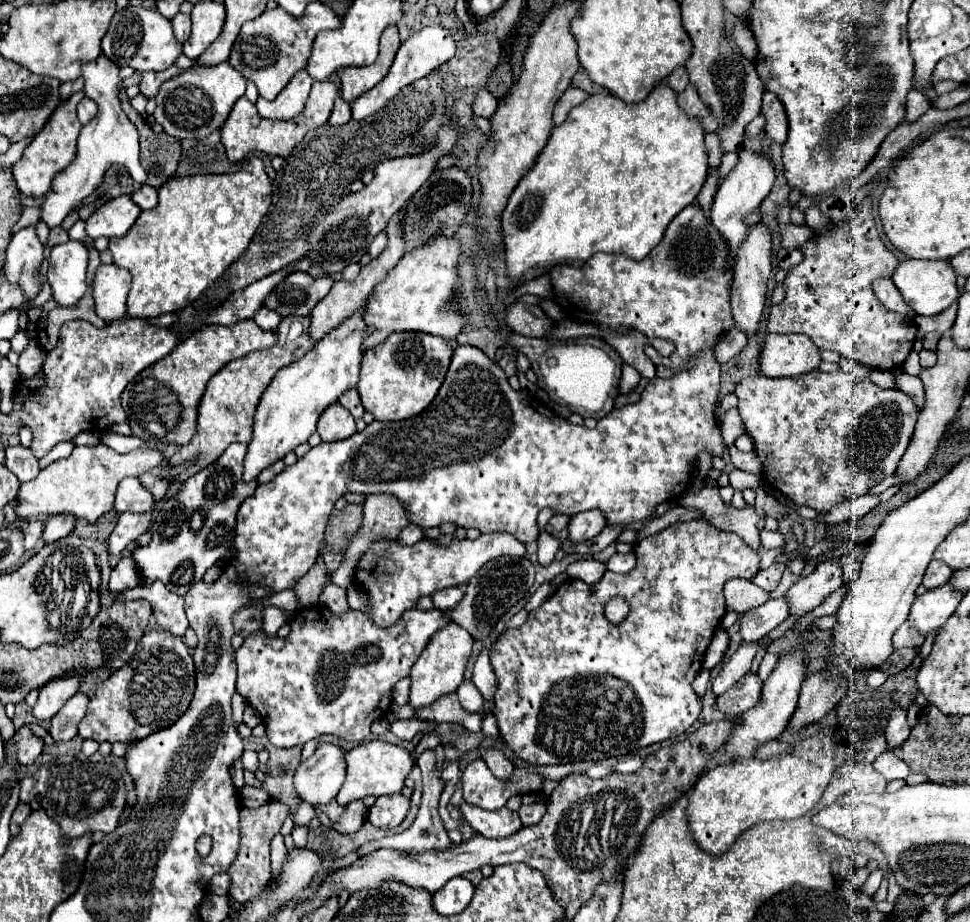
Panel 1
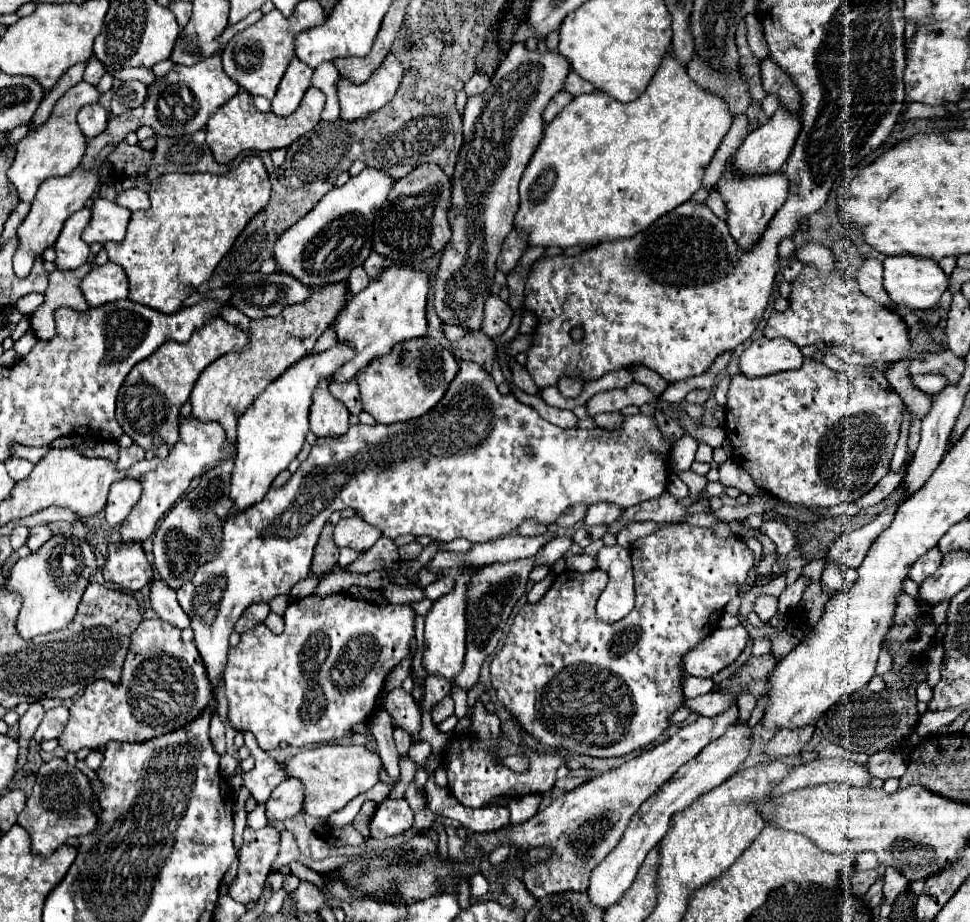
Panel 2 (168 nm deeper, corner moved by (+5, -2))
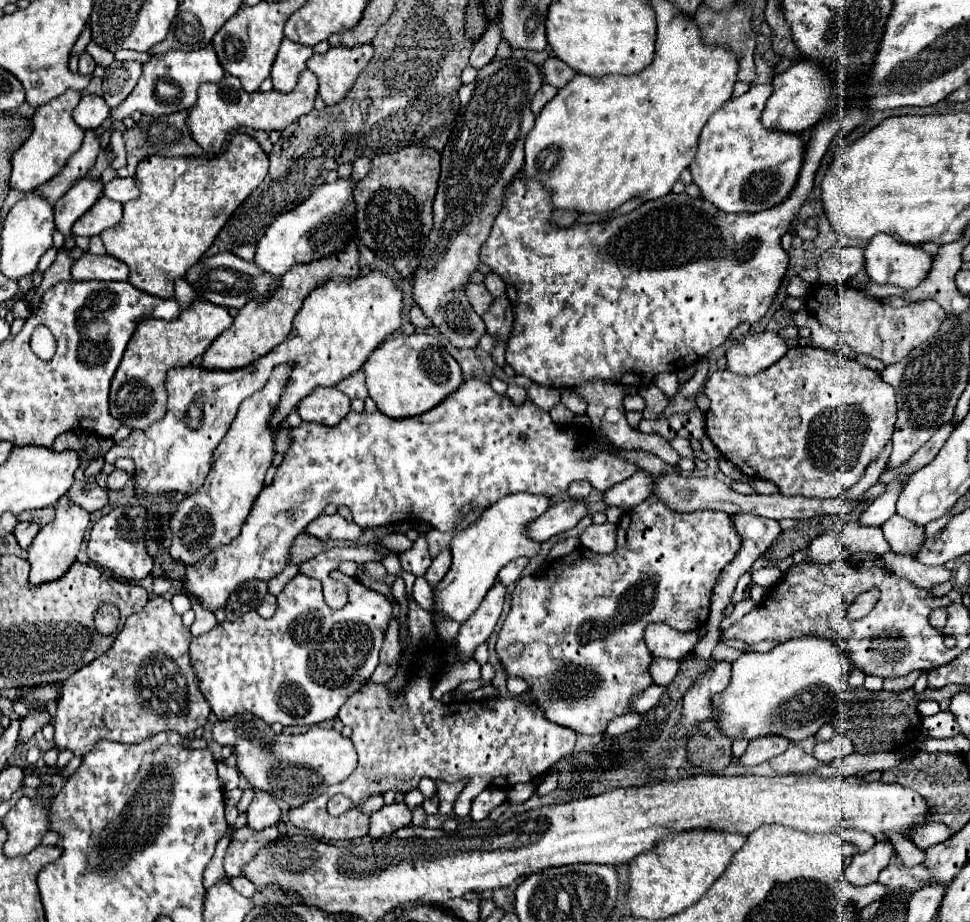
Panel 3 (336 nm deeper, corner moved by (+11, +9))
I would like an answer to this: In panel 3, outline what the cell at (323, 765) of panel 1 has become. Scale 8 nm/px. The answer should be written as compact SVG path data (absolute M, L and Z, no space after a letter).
M256 791L254 801L248 807L248 825L252 829L264 829L280 821L280 807L276 799L264 791Z

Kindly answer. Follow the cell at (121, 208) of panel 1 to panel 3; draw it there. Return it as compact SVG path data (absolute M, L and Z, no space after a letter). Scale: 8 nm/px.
M100 197L92 205L92 209L76 221L76 225L72 227L72 233L84 235L84 237L100 235L104 229L116 227L120 223L120 219L122 219L122 205L108 197Z

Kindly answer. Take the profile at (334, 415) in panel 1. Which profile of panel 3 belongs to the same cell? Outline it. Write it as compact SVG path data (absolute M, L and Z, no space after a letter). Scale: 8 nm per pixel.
M316 387L310 397L300 401L296 411L302 421L314 421L332 427L350 411L350 399L336 387Z

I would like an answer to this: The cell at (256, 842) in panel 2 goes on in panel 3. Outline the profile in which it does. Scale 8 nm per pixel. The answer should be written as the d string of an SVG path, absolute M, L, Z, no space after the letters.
M276 825L262 829L262 831L254 831L252 827L238 829L224 857L224 869L228 877L242 875L242 867L248 865L248 861L252 861L252 857L256 857L260 849L272 845L272 841L276 839L278 839Z

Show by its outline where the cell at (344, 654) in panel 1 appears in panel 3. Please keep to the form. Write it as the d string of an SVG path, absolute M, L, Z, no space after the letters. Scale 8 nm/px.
M332 571L330 577L346 583L348 587L348 603L342 609L332 609L326 605L322 583L318 579L298 573L284 587L284 591L278 593L274 617L264 619L256 611L248 611L234 623L224 621L210 633L192 639L190 653L198 673L200 689L218 721L226 721L236 713L252 713L268 725L316 725L336 719L346 699L362 689L366 679L378 667L378 653L384 643L388 621L392 619L392 603L382 593L364 587L358 579L346 577L340 571Z

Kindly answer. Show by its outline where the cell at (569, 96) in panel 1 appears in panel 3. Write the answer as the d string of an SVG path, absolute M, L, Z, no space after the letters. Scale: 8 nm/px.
M544 83L544 85L536 91L536 95L534 95L534 99L532 99L532 111L534 111L534 115L538 115L538 113L542 111L542 107L544 107L556 93L558 93L556 87Z

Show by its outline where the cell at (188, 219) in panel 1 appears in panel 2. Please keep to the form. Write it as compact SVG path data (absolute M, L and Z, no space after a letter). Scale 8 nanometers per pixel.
M246 156L238 168L228 174L162 174L150 182L150 210L138 210L132 214L128 224L128 234L122 242L106 242L104 250L108 252L110 262L104 266L94 266L82 280L80 288L90 306L116 302L122 298L130 298L134 302L146 304L164 314L172 314L180 310L186 292L190 288L198 288L202 282L210 278L222 256L234 244L238 232L248 224L248 220L260 212L270 200L270 182L268 172L258 156Z

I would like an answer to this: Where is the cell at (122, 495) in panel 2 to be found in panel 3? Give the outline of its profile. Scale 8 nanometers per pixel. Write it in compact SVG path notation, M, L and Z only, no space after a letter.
M116 469L114 473L110 473L110 475L108 475L106 485L108 485L108 489L110 489L110 491L122 491L122 489L126 487L126 483L128 483L128 481L130 481L130 475L128 475L126 471Z

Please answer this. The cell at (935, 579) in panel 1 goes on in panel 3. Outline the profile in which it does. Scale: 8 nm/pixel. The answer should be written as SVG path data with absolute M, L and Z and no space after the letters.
M900 515L890 517L884 525L882 525L884 537L890 543L894 553L900 555L910 555L916 557L916 553L920 551L920 545L924 545L926 537L924 537L924 527L912 525L910 521L906 521Z

